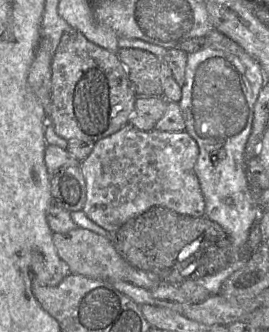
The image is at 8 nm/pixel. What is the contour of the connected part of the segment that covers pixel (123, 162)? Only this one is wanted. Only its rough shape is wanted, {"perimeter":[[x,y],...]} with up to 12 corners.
{"perimeter":[[126,124],[80,162],[110,233],[154,206],[205,217],[185,131]]}

